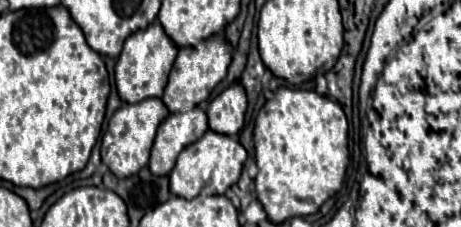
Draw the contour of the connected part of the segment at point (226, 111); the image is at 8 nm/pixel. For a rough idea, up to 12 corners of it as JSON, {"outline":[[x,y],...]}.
{"outline":[[240,82],[210,102],[214,132],[236,136],[248,106]]}

